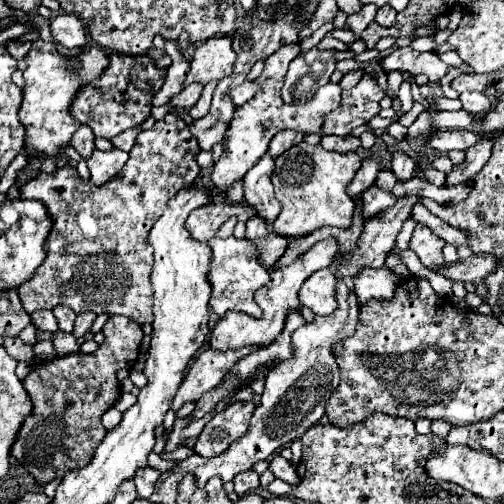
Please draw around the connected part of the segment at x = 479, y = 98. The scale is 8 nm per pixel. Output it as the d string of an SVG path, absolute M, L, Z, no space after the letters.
M463 92L459 96L459 100L463 102L463 110L467 110L469 114L475 114L475 116L491 110L491 100L483 92Z

